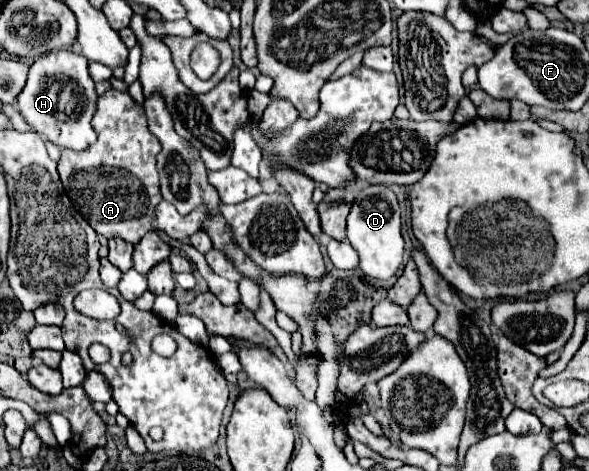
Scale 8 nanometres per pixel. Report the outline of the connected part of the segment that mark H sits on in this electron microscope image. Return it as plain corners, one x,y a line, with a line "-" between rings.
71,50
47,52
39,56
31,70
25,88
17,96
19,112
25,122
39,134
45,136
47,142
81,152
95,144
95,130
91,118
97,110
97,92
95,82
87,70
87,58
75,54

